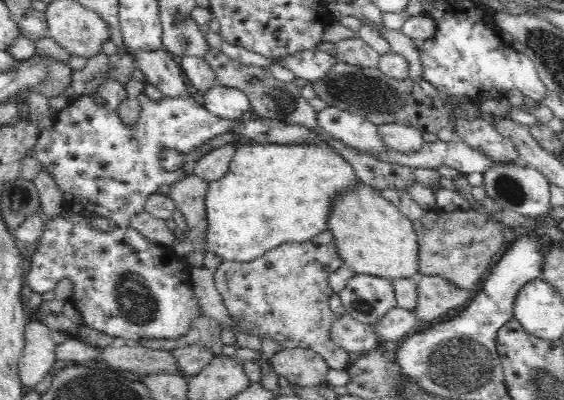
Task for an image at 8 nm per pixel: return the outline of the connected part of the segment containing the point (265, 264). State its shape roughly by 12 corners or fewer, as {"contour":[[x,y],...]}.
{"contour":[[333,233],[285,243],[215,287],[229,321],[261,343],[313,351],[331,369],[341,267]]}

